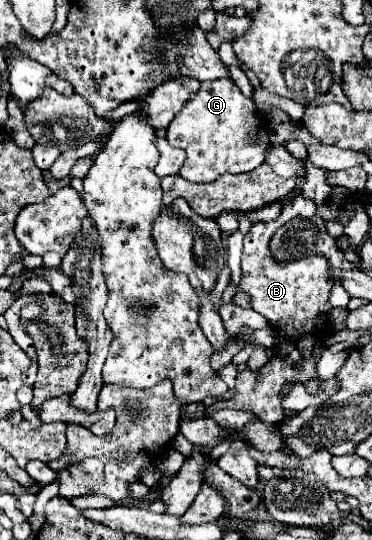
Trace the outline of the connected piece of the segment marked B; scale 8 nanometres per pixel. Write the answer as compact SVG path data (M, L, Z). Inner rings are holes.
M294 194L290 204L282 208L282 214L274 222L256 222L252 224L250 232L244 236L244 250L242 250L242 276L238 290L250 294L252 308L260 312L272 328L278 332L278 344L276 344L276 356L264 364L260 374L254 374L250 370L240 372L236 378L236 390L228 400L218 400L212 410L216 408L236 408L254 412L264 422L278 422L284 420L286 414L280 406L278 392L282 386L296 378L296 384L306 384L310 378L316 378L316 366L310 360L312 346L322 342L326 326L328 326L328 294L332 288L332 278L328 278L328 262L324 256L306 256L302 260L286 260L276 262L268 250L268 240L272 238L272 232L280 224L286 224L288 220L300 216L300 218L312 218L316 212L316 206L312 206L310 200L304 200L300 194Z

